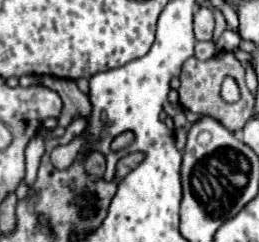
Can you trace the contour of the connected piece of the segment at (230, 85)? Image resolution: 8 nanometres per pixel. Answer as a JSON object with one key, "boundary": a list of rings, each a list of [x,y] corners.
{"boundary":[[[225,78],[221,86],[221,98],[225,102],[237,102],[239,100],[239,86],[233,78]]]}

